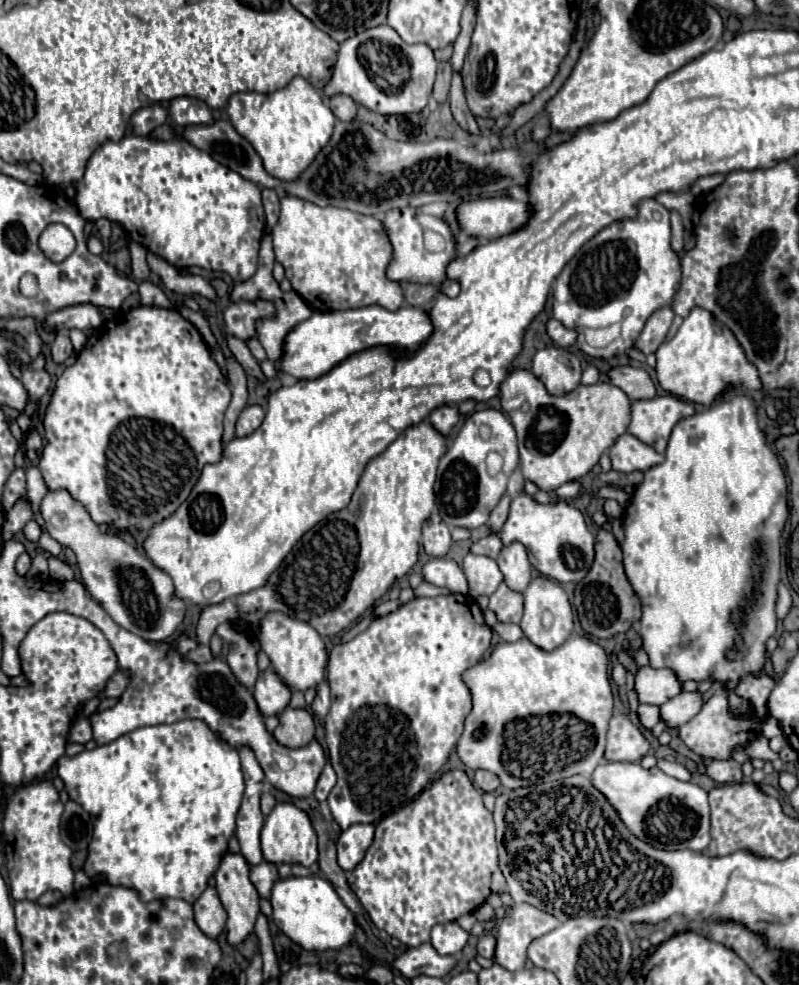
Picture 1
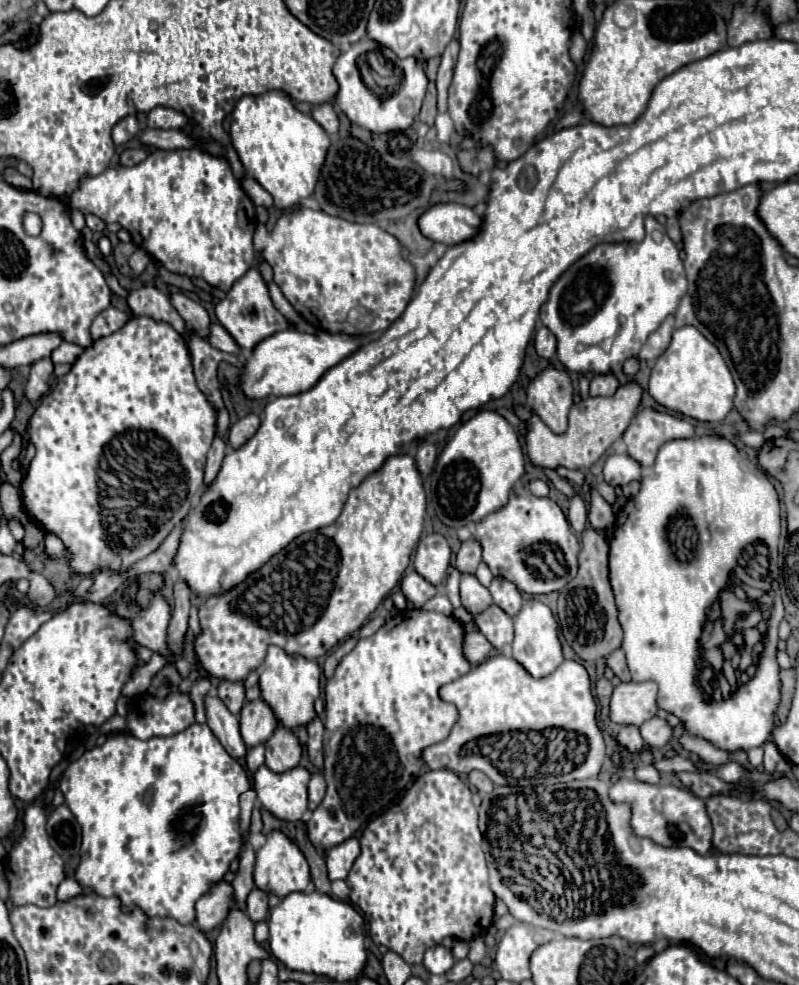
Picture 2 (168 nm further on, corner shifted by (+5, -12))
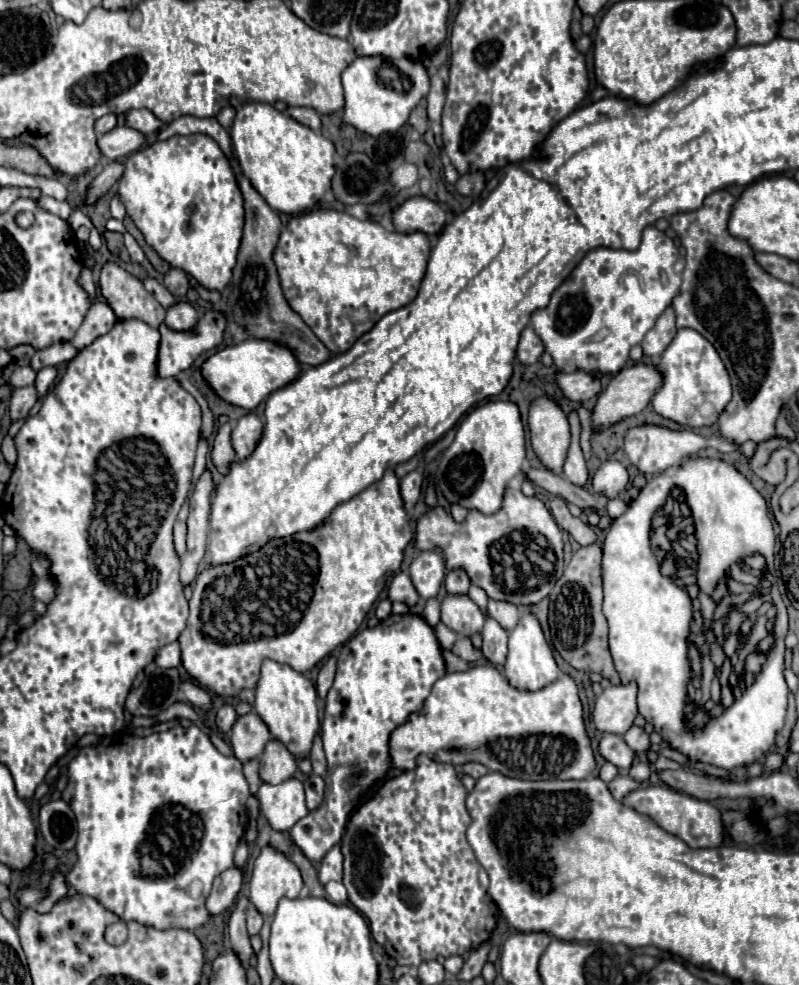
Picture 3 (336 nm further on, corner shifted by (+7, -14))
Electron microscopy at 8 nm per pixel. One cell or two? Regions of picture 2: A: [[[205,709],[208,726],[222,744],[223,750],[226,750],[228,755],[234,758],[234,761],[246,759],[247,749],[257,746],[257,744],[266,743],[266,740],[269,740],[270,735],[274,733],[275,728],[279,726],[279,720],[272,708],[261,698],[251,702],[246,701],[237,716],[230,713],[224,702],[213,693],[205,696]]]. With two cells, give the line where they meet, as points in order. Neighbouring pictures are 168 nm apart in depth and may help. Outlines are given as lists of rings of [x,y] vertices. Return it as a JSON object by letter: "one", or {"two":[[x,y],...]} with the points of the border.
{"A":{"two":[[238,716],[239,733],[247,748]]}}

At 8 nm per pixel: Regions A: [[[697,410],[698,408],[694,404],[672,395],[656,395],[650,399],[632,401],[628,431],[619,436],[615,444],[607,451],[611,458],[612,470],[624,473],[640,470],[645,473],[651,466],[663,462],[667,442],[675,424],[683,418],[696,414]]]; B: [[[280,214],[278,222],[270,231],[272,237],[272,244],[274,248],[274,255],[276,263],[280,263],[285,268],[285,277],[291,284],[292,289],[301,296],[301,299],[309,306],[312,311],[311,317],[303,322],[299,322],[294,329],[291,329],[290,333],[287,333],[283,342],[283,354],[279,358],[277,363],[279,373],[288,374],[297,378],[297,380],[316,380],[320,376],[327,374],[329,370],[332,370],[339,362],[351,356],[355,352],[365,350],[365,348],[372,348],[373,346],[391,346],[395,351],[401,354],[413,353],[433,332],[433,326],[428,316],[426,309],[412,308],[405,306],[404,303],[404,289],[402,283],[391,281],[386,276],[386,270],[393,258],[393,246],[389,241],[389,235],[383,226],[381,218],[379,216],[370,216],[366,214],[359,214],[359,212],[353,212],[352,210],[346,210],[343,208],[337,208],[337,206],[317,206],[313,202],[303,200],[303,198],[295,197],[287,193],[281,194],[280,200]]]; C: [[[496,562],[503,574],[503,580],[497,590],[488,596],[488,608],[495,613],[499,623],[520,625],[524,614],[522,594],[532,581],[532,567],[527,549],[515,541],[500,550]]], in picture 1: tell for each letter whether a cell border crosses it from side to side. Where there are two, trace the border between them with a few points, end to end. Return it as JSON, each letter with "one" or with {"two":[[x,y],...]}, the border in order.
{"A":{"two":[[628,431],[646,443],[663,455]]},"B":{"two":[[404,306],[390,310],[373,304],[352,309],[312,312]]},"C":{"two":[[502,583],[518,591],[521,595]]}}

